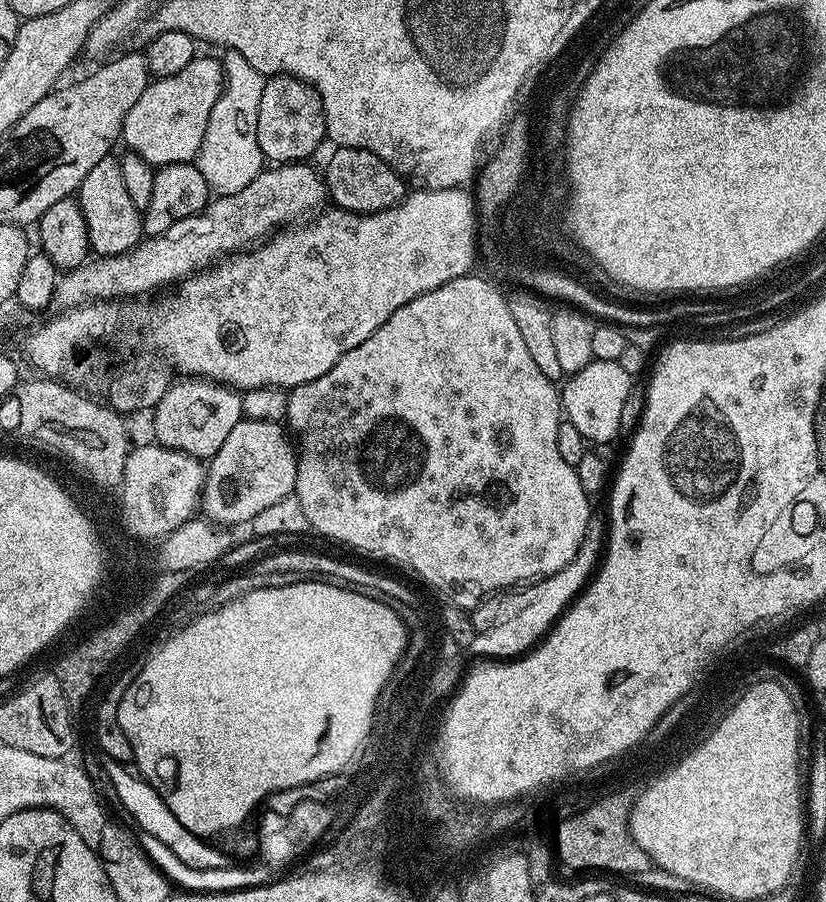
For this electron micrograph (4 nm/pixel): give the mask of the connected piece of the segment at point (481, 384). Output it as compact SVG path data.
M469 274L454 278L434 290L406 302L406 306L394 310L394 314L390 314L390 318L386 318L386 322L382 322L382 326L378 326L378 330L374 330L374 334L370 334L370 338L366 338L366 342L362 342L362 346L344 352L342 358L338 358L338 362L334 362L334 366L330 366L330 370L326 370L326 374L322 374L322 378L314 378L314 382L306 382L302 386L291 389L288 392L288 415L286 417L287 427L294 433L294 440L298 445L296 458L298 478L296 479L294 494L298 498L298 502L302 502L302 510L306 513L309 529L313 533L316 531L318 535L325 536L328 540L337 540L340 544L349 544L350 547L357 548L358 551L365 552L368 556L381 556L386 562L394 562L397 559L408 560L409 564L414 564L416 568L428 576L429 580L433 580L433 583L440 584L440 587L449 588L450 598L457 607L463 610L471 610L470 608L474 607L483 596L488 596L491 592L498 591L499 588L508 590L521 582L537 581L541 577L554 575L556 571L562 570L578 553L583 535L586 534L587 522L594 514L594 508L588 501L591 500L590 493L582 486L575 467L570 462L565 462L562 459L562 454L558 454L558 426L562 422L562 405L557 385L550 378L546 378L546 374L542 374L542 370L538 370L538 366L534 366L534 362L530 358L530 350L526 350L526 341L522 339L522 333L518 330L518 325L515 324L508 309L508 296L505 293L500 293L490 281L483 280L482 277L476 275Z

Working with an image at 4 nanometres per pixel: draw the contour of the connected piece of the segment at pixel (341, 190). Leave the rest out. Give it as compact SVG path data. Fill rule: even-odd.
M361 148L331 149L332 157L328 165L322 168L324 186L331 203L348 212L381 212L392 208L406 195L406 181L398 175L382 158L378 158L370 150Z

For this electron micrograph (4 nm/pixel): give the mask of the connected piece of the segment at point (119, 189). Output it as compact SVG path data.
M108 155L82 178L78 189L80 209L86 218L89 249L97 257L116 256L120 252L128 252L140 243L144 236L144 218L141 209L134 206L130 194L122 178L120 161L115 155Z

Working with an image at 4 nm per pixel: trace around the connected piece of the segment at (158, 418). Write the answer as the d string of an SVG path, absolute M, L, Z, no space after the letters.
M180 378L169 384L151 416L155 443L163 448L185 452L204 462L218 454L230 430L245 419L244 401L241 393L227 384L217 384L215 380Z

